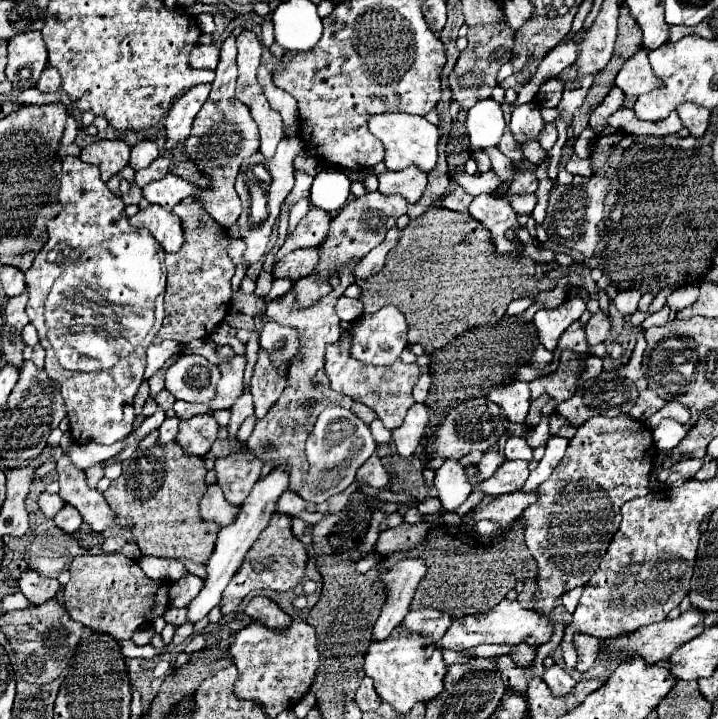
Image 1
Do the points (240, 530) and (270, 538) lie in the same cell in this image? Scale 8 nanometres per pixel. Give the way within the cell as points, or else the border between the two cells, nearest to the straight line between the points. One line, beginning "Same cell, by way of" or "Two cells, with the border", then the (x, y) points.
Two cells, with the border (220, 607), (224, 590), (240, 569), (248, 550), (252, 548), (258, 536), (268, 527), (272, 514), (276, 513)

